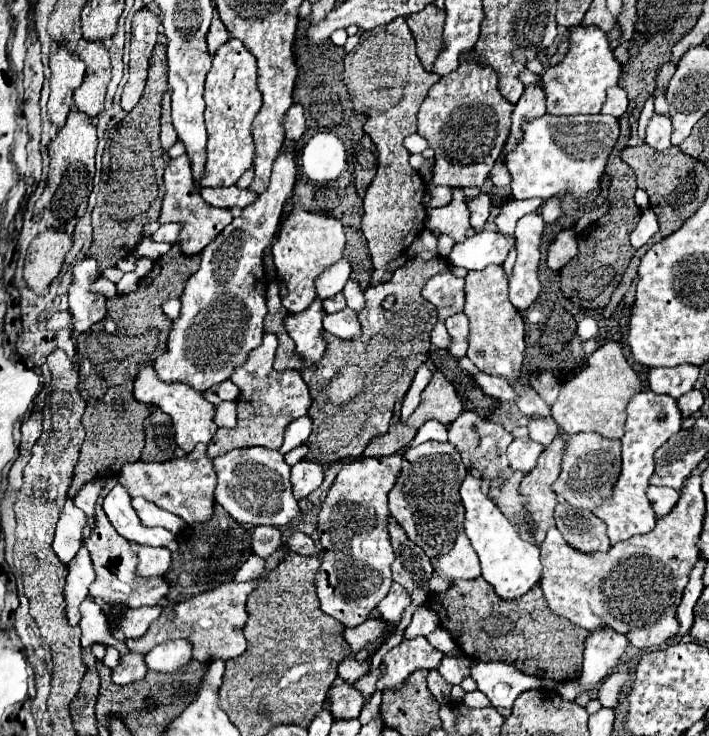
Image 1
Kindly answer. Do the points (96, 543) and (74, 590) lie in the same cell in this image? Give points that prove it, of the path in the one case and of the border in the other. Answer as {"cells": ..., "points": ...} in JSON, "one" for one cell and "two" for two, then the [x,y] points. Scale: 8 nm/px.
{"cells":"two","points":[[83,541],[89,551],[95,573],[94,582],[89,588],[90,595]]}

